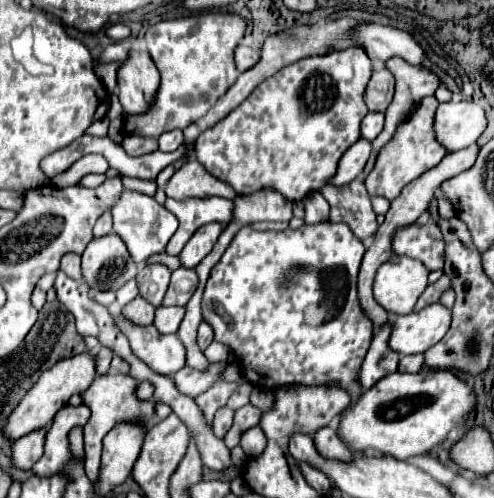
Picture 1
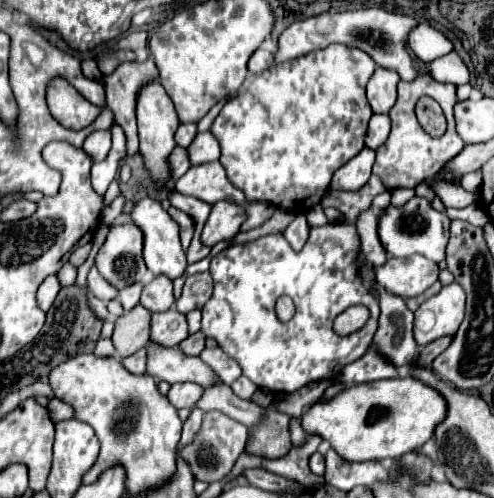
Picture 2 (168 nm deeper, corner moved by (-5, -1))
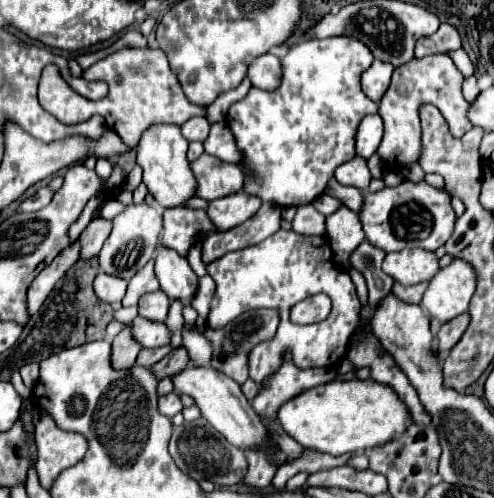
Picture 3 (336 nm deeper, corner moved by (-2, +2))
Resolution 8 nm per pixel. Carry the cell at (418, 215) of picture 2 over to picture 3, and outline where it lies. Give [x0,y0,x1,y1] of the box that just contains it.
[361,181,455,253]

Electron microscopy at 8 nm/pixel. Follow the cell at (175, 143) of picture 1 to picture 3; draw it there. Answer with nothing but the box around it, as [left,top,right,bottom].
[181,117,209,141]

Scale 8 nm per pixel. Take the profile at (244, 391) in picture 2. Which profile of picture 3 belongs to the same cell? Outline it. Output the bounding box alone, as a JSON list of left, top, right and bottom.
[205,309,279,385]

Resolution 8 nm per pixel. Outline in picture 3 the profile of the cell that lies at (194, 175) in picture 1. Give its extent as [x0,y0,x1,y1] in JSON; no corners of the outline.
[191,153,243,201]

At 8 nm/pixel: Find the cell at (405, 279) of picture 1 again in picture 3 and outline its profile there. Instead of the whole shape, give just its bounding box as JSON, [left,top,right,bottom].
[383,249,439,285]

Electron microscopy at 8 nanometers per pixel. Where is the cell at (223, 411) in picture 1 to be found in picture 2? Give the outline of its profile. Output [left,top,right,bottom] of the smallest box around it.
[180,412,248,482]

